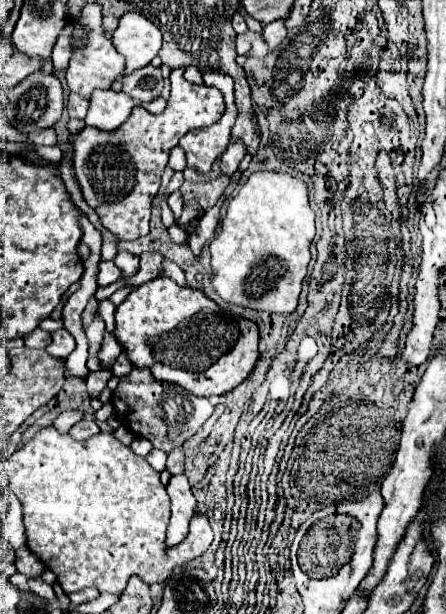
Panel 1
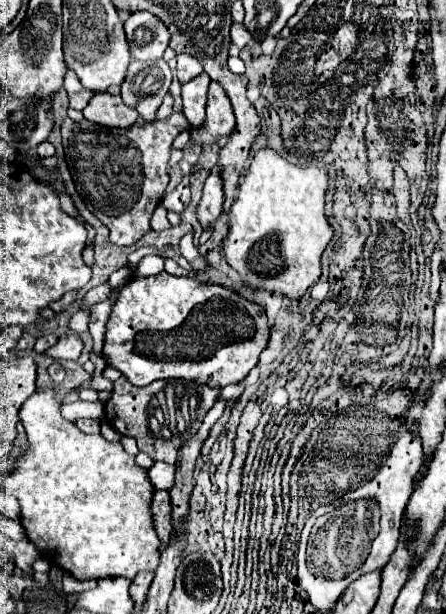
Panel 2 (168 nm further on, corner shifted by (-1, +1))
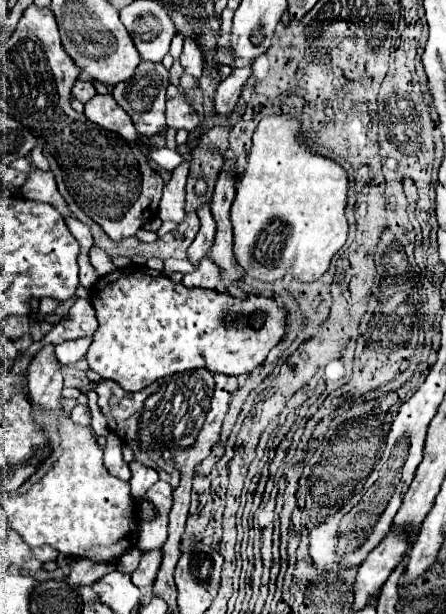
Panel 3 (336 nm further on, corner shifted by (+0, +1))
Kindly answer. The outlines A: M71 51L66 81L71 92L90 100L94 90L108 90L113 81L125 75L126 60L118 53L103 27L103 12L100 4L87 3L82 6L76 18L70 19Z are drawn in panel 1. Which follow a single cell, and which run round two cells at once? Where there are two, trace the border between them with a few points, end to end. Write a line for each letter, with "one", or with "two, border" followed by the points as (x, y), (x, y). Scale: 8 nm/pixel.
A: one

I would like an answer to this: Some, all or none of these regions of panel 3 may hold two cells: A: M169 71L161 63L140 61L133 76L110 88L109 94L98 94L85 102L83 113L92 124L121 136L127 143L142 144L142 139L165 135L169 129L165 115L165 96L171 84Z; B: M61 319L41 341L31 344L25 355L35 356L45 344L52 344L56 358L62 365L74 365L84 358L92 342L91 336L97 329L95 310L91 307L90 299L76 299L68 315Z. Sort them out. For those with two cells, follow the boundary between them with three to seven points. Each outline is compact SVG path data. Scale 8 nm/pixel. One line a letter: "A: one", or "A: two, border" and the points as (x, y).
A: two, border (110, 92), (113, 99), (131, 119), (135, 131), (142, 138)
B: two, border (90, 337), (80, 336), (67, 339), (61, 341), (55, 347)

